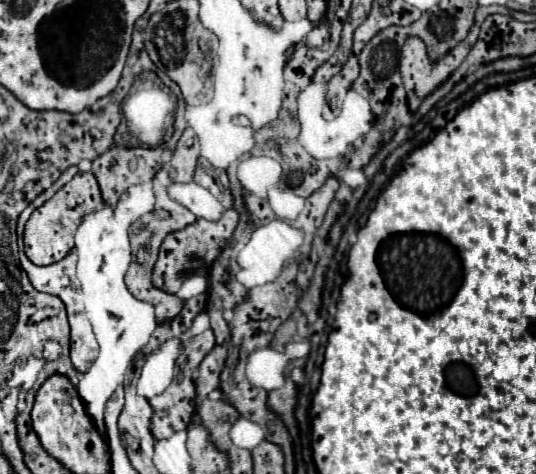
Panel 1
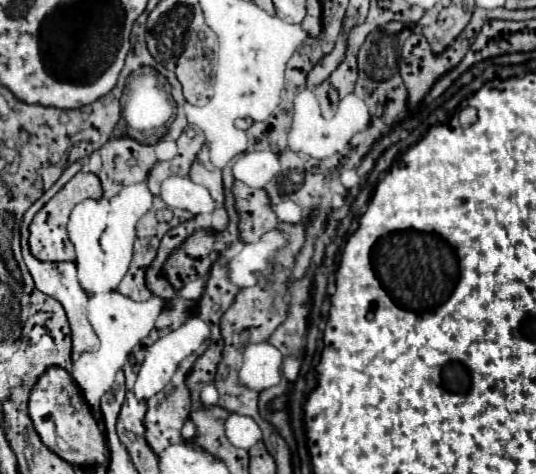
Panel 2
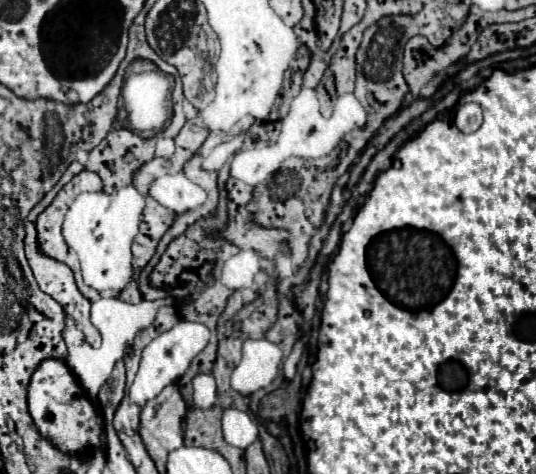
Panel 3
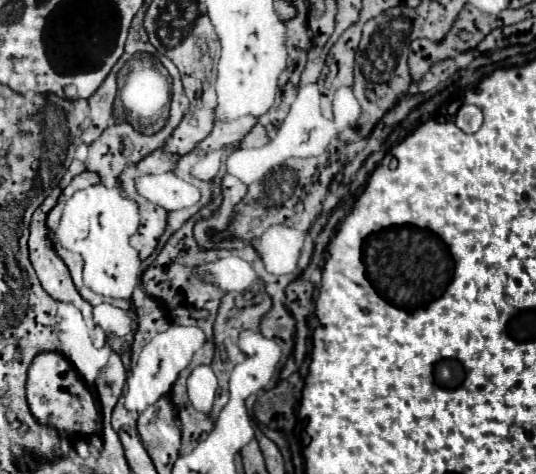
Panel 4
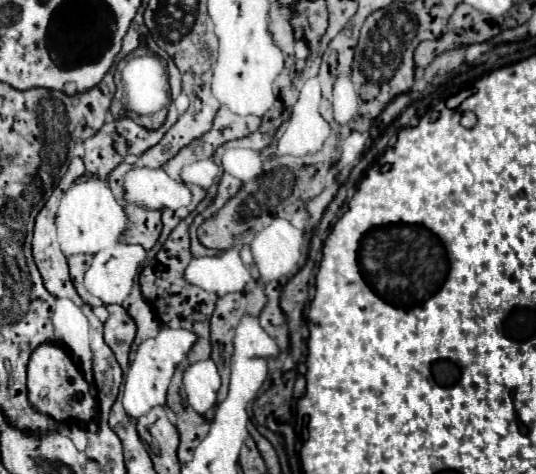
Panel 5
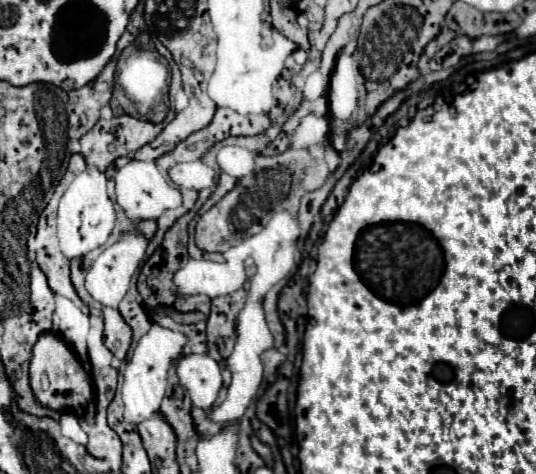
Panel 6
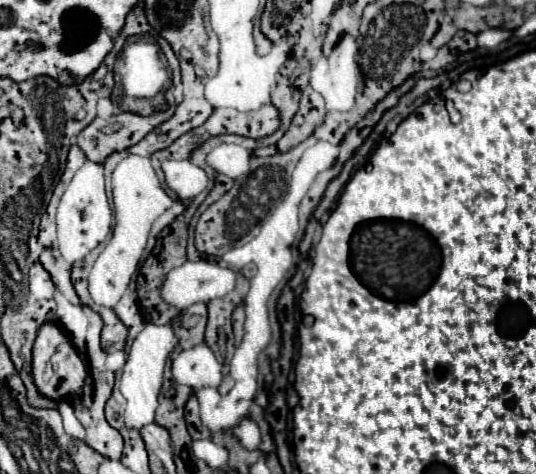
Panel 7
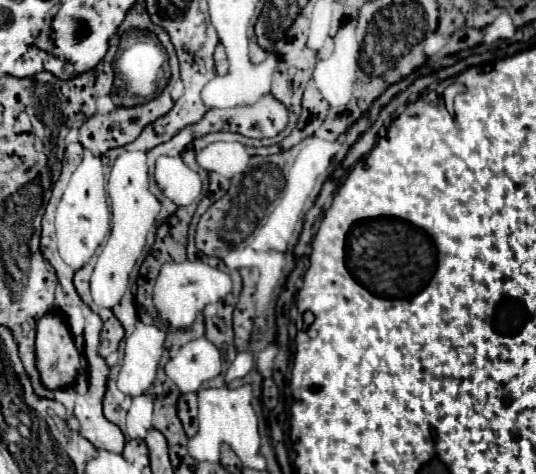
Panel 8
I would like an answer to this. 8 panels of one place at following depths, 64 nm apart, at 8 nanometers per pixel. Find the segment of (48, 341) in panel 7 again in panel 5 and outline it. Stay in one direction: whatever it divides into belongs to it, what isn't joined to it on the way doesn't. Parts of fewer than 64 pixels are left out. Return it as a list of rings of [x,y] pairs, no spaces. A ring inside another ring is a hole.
[[[44,342],[32,352],[28,364],[28,398],[36,410],[50,414],[58,422],[88,422],[96,406],[84,374],[74,364],[68,350],[56,342]]]

